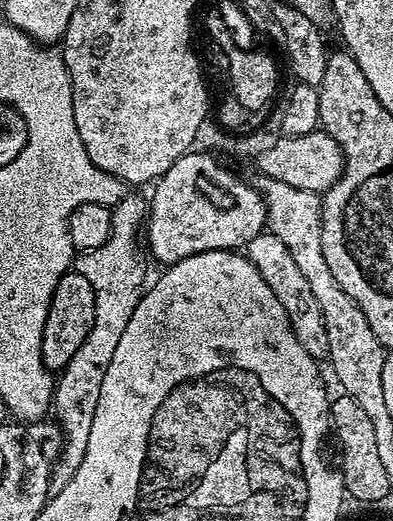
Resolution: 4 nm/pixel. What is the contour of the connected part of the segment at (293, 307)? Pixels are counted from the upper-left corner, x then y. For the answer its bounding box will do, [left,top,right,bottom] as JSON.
[243,231,329,359]

